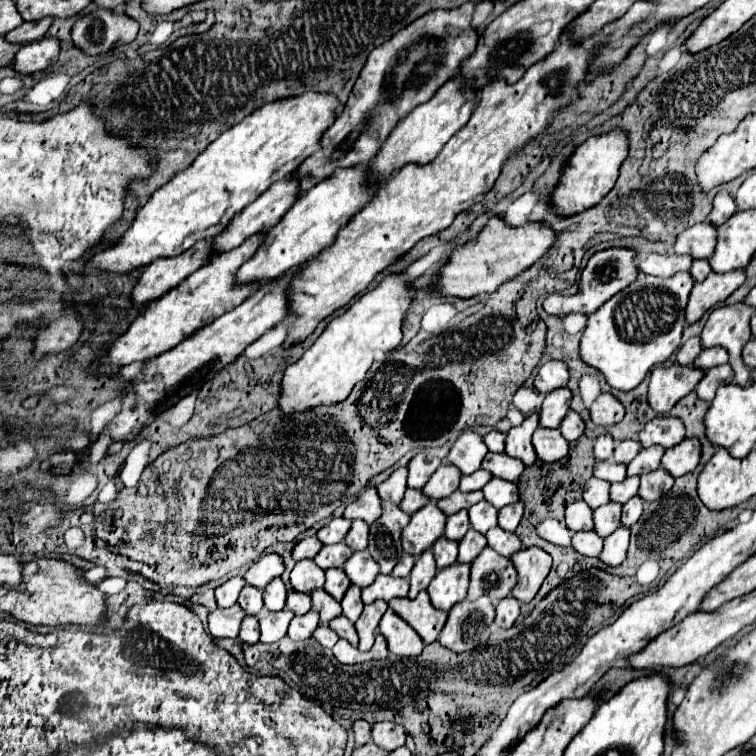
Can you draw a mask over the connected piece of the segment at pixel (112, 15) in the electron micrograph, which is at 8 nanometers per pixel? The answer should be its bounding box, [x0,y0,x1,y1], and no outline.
[71,8,139,56]

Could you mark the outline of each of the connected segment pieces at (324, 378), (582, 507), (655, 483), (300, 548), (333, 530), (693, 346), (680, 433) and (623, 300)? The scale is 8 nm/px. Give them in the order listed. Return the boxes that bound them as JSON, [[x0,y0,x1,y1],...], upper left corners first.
[[277,274,411,416],[565,502,593,530],[637,468,673,502],[293,536,323,562],[317,518,351,544],[677,338,701,366],[637,416,685,448],[579,272,693,392]]

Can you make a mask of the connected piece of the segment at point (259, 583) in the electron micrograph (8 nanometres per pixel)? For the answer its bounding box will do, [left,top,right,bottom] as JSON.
[243,554,283,590]

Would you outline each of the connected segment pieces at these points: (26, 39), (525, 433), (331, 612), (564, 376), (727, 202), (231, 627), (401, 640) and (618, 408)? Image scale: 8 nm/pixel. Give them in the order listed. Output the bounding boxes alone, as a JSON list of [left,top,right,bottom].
[[5,18,51,44],[505,414,539,466],[311,590,341,624],[535,360,569,394],[709,190,737,226],[207,604,245,638],[379,608,425,658],[589,394,625,426]]

